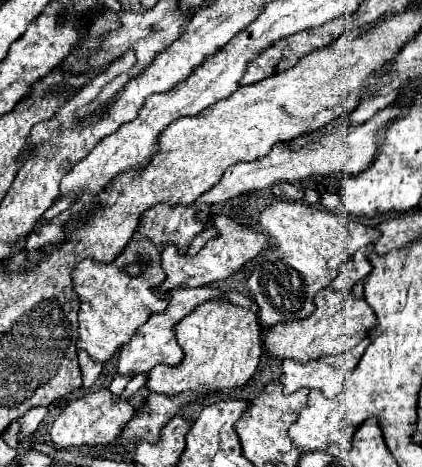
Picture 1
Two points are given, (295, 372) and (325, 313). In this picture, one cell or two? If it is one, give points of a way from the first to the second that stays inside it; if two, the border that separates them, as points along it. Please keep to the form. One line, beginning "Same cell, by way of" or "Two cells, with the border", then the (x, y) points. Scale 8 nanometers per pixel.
Two cells, with the border (283, 361), (289, 358), (296, 362), (306, 363), (319, 357), (346, 353), (353, 350), (365, 339), (368, 339)

